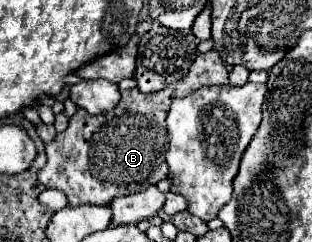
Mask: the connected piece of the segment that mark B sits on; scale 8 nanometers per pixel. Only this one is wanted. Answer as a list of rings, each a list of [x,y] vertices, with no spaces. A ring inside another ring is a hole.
[[[211,49],[209,53],[195,59],[191,71],[161,89],[159,93],[143,95],[139,89],[123,91],[121,101],[109,113],[89,115],[85,109],[69,119],[69,127],[57,133],[55,141],[45,147],[47,165],[37,173],[38,180],[47,189],[59,189],[67,195],[69,205],[109,205],[115,197],[125,197],[139,193],[157,181],[167,177],[165,153],[169,147],[165,117],[177,97],[187,97],[203,85],[227,85],[227,67],[219,53]],[[93,141],[93,165],[89,159],[89,147]]]

